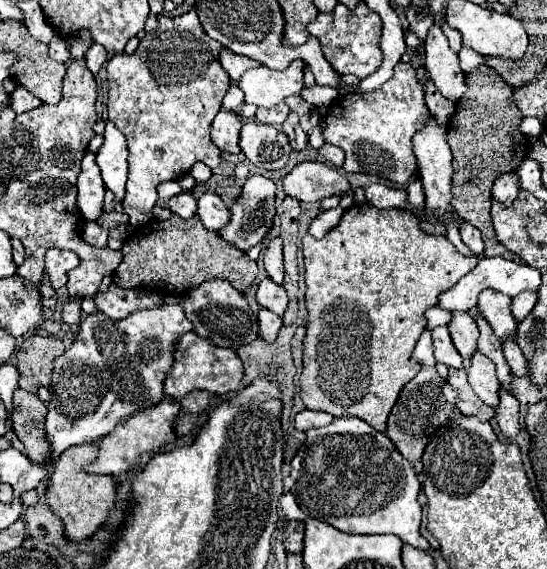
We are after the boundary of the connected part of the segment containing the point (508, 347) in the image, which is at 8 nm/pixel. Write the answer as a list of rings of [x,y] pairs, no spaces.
[[[505,339],[501,345],[503,345],[503,353],[505,353],[505,359],[507,359],[513,375],[527,375],[527,363],[525,363],[525,357],[523,357],[519,345],[513,339]]]

